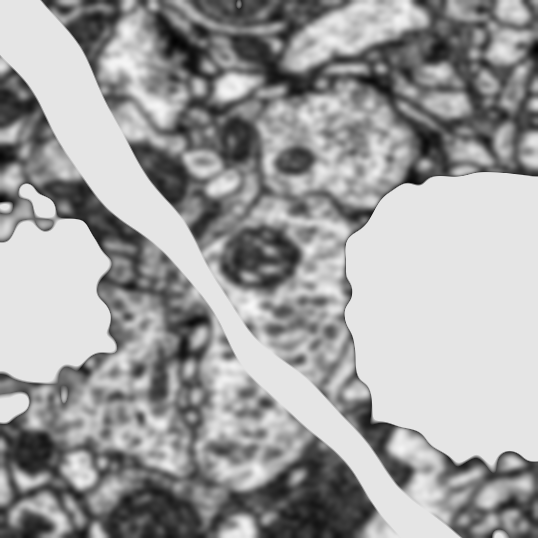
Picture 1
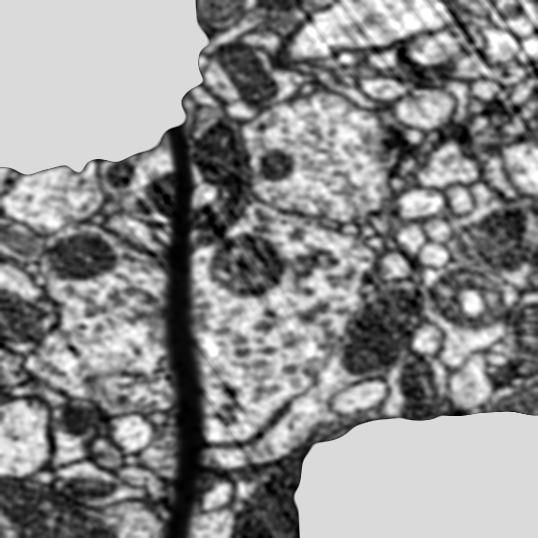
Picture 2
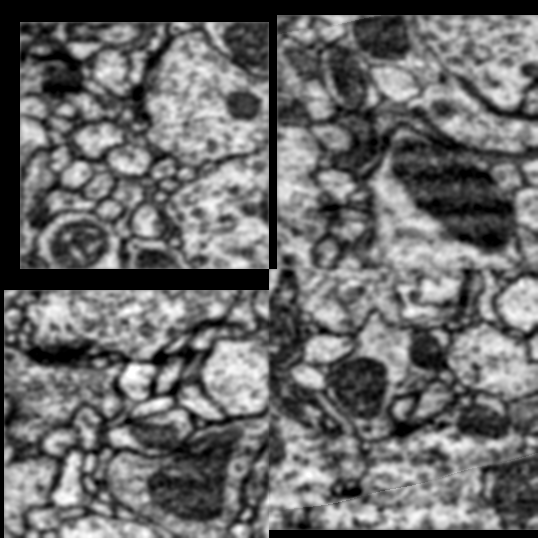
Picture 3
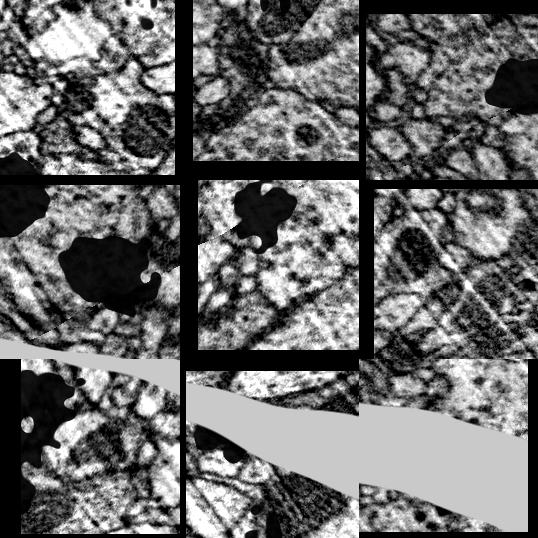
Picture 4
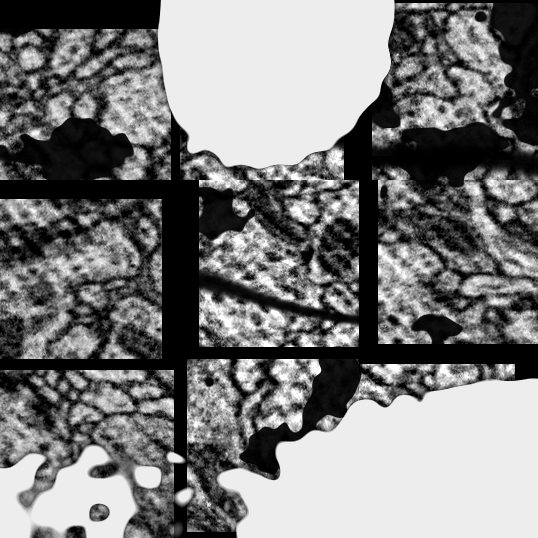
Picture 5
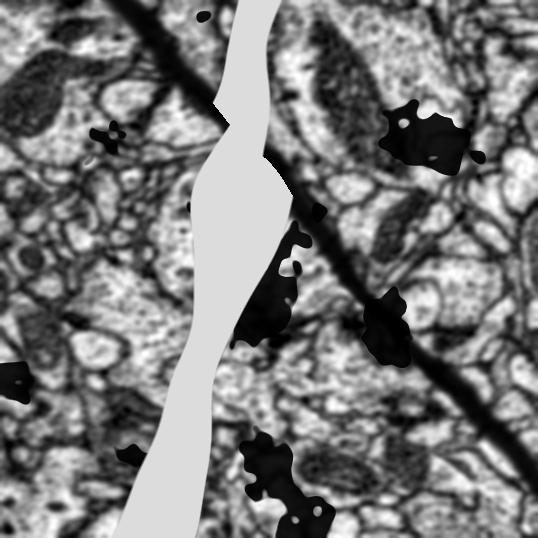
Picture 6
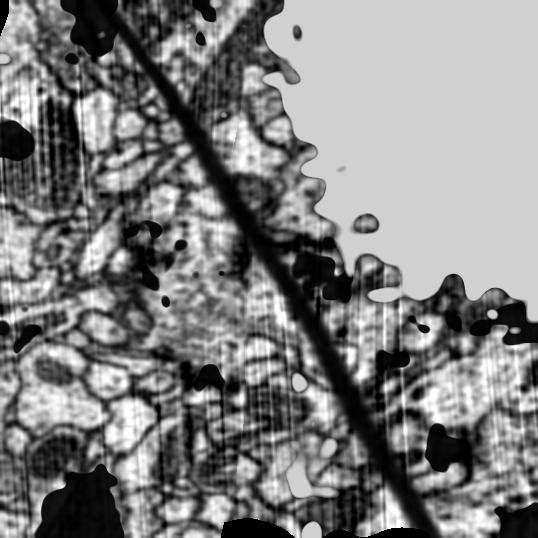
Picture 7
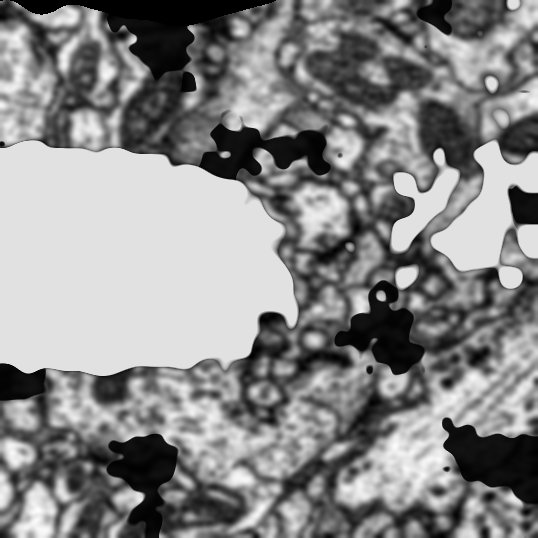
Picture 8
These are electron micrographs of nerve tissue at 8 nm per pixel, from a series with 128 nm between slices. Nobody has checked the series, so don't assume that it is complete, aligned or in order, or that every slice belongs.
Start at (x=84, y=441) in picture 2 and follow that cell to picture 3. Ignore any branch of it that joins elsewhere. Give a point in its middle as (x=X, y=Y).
(x=187, y=394)

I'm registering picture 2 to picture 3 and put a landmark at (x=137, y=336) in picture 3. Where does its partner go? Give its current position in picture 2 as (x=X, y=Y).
(x=130, y=393)

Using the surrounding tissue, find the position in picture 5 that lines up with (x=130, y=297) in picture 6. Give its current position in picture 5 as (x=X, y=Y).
(x=324, y=176)

